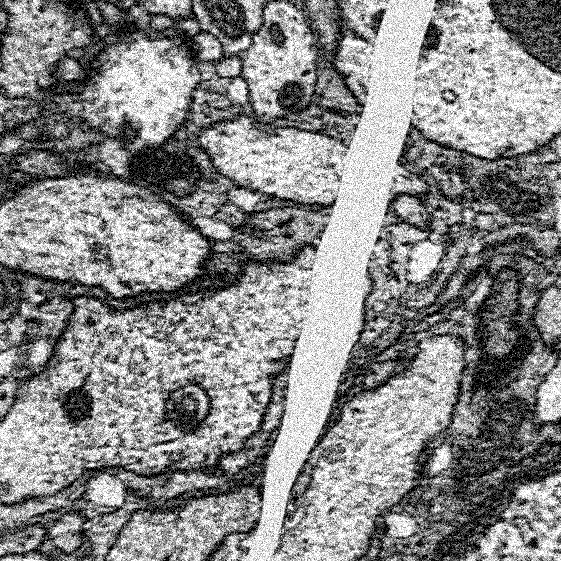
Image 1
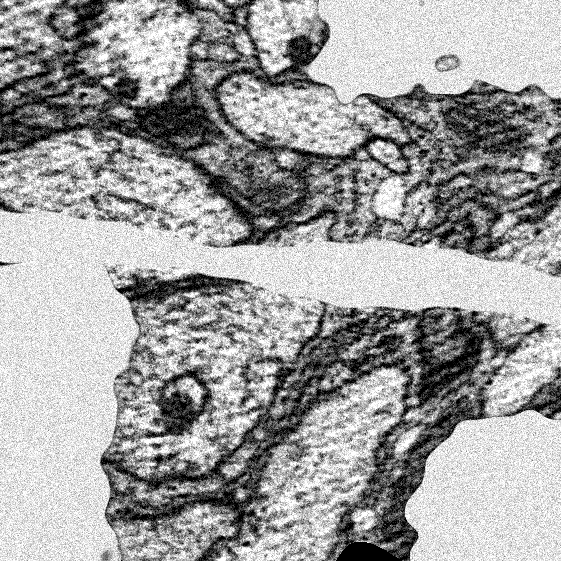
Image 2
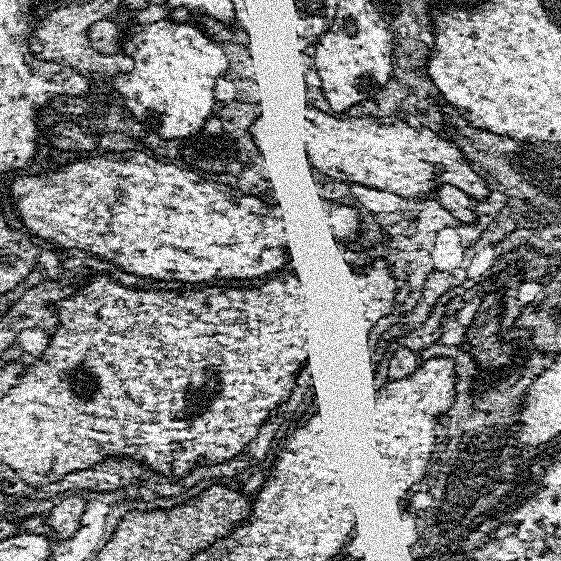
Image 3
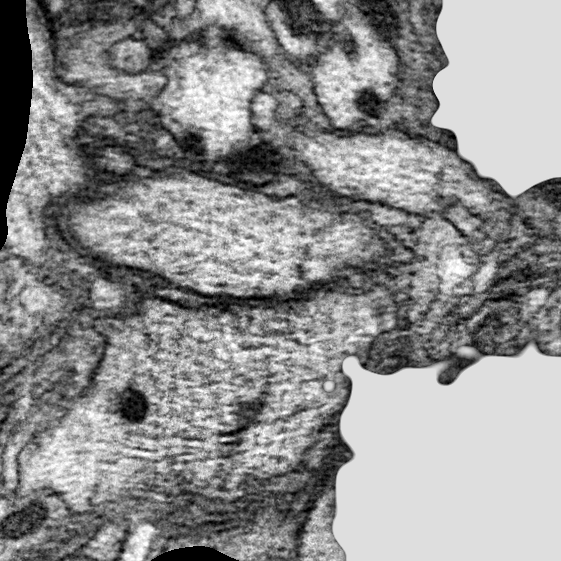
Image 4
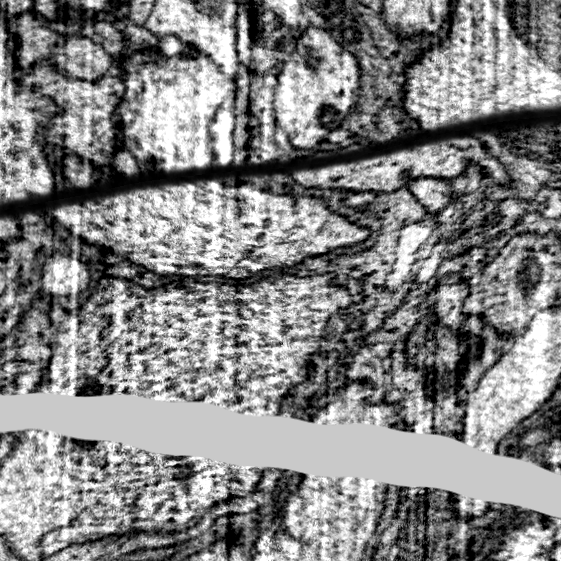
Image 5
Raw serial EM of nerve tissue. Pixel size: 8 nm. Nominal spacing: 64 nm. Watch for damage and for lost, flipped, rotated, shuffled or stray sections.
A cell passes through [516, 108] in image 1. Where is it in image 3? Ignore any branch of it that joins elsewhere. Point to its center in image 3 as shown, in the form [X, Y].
[532, 64]

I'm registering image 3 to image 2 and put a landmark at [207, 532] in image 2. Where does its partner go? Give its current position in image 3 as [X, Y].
[223, 508]

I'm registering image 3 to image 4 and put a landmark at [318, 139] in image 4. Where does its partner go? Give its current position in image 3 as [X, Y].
[319, 123]

